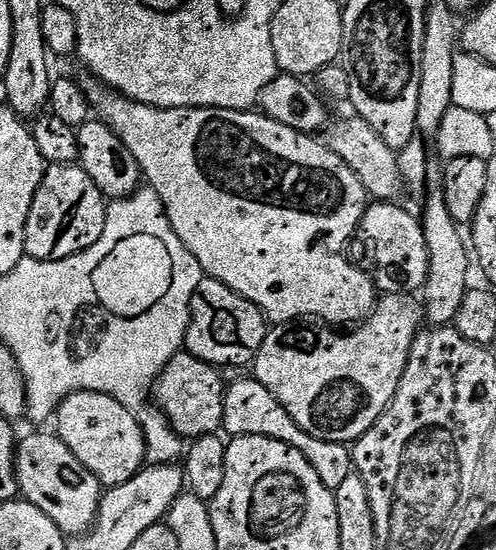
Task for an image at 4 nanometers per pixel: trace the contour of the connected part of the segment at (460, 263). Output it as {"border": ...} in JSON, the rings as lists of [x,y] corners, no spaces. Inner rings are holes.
{"border":[[[439,165],[428,170],[428,199],[424,202],[424,235],[426,248],[430,256],[430,268],[426,276],[426,284],[422,291],[422,305],[427,321],[432,326],[446,326],[455,323],[458,308],[462,308],[462,300],[470,288],[468,282],[468,258],[470,262],[470,246],[460,235],[461,227],[450,216],[450,208],[446,208],[444,195],[444,171]]]}

